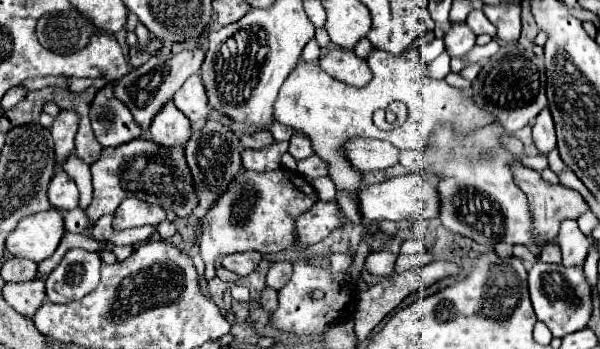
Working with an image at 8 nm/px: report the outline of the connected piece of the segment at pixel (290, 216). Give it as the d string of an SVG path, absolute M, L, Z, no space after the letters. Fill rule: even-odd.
M284 167L264 173L238 171L234 183L230 183L204 217L200 253L204 257L205 279L209 281L215 277L214 263L224 255L244 251L276 253L292 247L296 217L308 211L316 201L318 195L314 187L296 171L286 171Z

